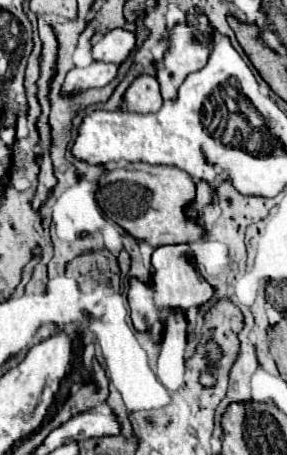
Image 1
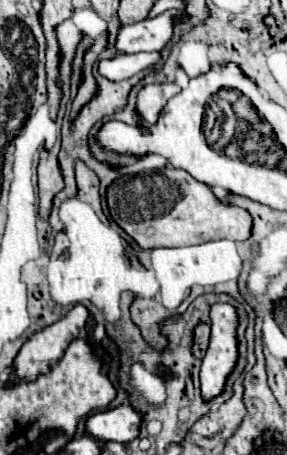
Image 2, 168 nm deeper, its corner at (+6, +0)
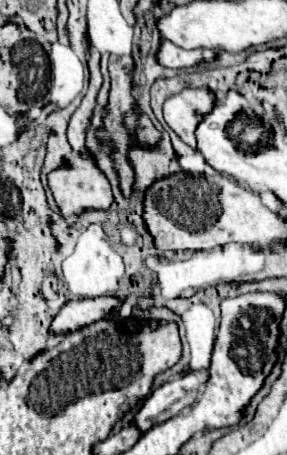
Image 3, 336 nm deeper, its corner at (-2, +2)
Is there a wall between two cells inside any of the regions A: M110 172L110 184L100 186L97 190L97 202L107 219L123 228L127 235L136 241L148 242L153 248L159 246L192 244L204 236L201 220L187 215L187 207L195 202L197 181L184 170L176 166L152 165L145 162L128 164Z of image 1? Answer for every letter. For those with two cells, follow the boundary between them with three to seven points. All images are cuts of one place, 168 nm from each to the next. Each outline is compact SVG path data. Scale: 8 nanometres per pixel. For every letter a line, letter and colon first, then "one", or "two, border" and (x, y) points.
A: one

